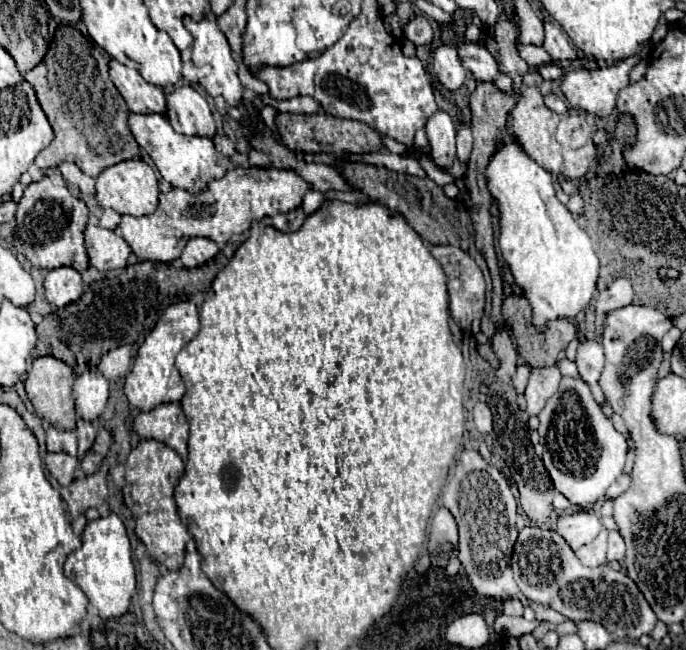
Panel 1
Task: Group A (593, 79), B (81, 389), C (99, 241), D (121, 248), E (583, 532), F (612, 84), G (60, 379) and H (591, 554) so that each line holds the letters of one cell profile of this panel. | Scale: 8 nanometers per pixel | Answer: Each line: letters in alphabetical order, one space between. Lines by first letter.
A F
B
C D
E
G
H

